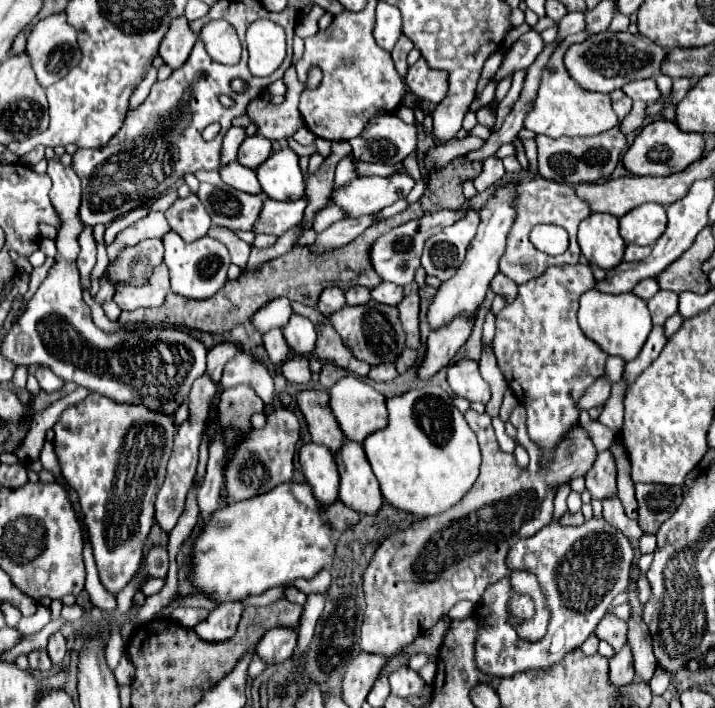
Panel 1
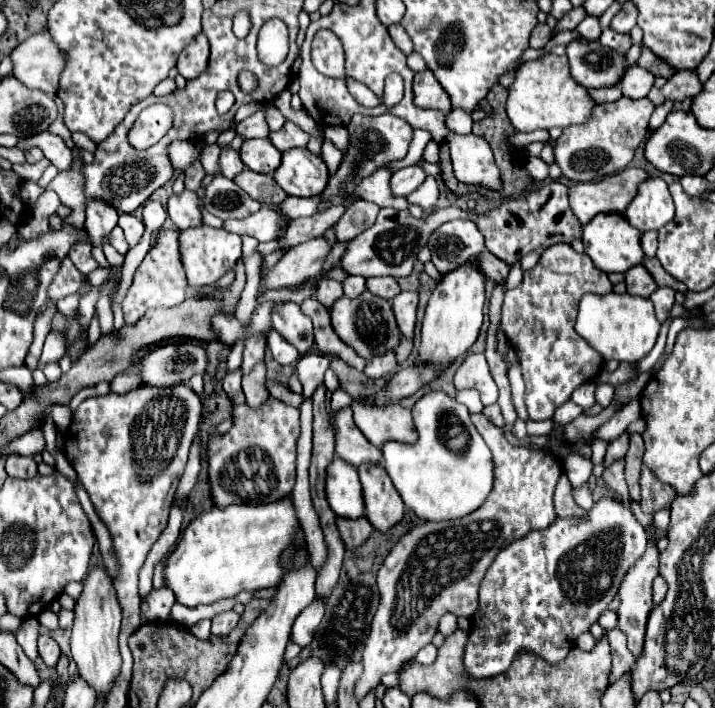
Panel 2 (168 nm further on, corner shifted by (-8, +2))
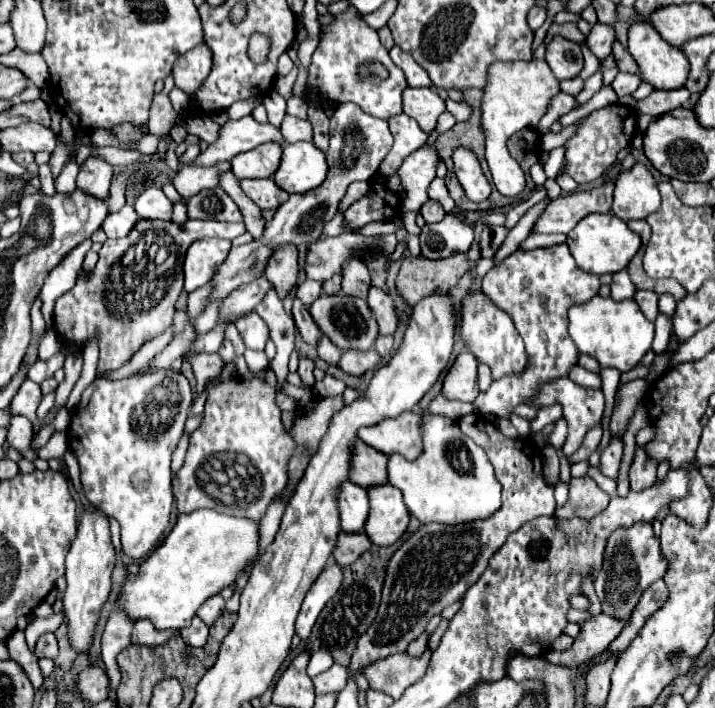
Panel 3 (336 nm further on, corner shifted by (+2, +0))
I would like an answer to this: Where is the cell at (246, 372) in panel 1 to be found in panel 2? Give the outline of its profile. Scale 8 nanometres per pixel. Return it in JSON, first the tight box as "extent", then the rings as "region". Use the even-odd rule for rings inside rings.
{"extent":[242,332,266,374],"region":[[[258,332],[246,338],[246,348],[244,348],[244,358],[242,358],[242,370],[248,374],[256,362],[264,360],[264,350],[266,350],[266,334]]]}

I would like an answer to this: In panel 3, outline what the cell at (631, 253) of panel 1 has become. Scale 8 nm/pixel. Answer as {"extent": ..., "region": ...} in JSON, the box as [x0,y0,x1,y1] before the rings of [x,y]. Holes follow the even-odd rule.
{"extent":[628,220,650,244],"region":[[[634,220],[634,222],[628,222],[628,226],[630,226],[630,230],[634,230],[642,238],[642,244],[648,244],[650,228],[648,228],[646,220]]]}

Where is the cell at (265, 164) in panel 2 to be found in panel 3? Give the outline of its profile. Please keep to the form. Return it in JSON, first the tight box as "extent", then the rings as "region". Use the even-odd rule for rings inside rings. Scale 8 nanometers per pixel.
{"extent":[232,144,282,178],"region":[[[260,144],[260,148],[236,154],[232,158],[232,172],[242,178],[270,178],[280,164],[282,148],[278,144]]]}

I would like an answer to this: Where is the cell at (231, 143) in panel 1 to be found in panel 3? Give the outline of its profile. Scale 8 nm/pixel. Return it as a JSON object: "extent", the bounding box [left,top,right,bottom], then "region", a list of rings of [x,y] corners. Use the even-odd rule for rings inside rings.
{"extent":[172,162,230,200],"region":[[[220,162],[214,166],[196,166],[188,164],[180,168],[180,176],[176,174],[172,184],[181,196],[189,200],[198,192],[210,188],[215,188],[220,184],[220,176],[230,170],[230,162]]]}

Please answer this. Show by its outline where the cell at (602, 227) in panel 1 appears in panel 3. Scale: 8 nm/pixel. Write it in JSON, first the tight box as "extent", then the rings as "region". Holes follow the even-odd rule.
{"extent":[566,214,640,274],"region":[[[590,214],[588,218],[582,218],[576,228],[568,234],[566,240],[576,264],[580,270],[584,272],[592,272],[592,274],[614,274],[620,272],[628,266],[628,262],[632,260],[632,256],[640,250],[640,238],[628,228],[626,222],[622,222],[620,218],[612,216],[612,214]]]}

